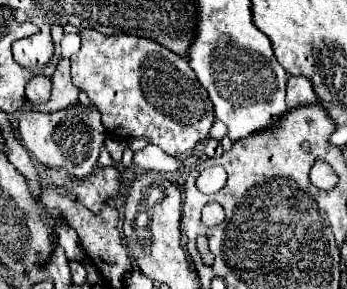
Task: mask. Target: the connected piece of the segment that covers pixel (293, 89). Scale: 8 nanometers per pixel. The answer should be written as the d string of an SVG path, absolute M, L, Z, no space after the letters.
M290 76L290 80L288 80L286 104L288 104L288 108L298 108L298 106L316 104L316 94L312 92L312 84L310 84L308 78Z

